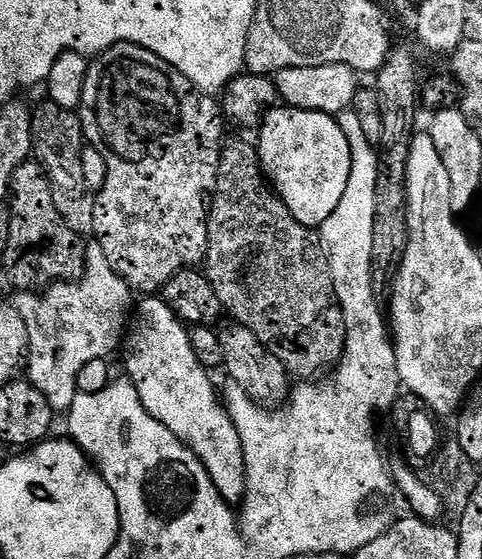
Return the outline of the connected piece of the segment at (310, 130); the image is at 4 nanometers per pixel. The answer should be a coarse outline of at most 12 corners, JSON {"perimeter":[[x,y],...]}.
{"perimeter":[[275,106],[258,127],[261,169],[313,230],[350,182],[335,115]]}

